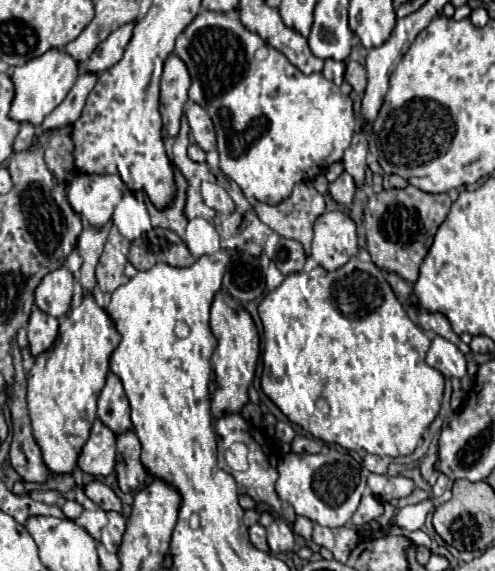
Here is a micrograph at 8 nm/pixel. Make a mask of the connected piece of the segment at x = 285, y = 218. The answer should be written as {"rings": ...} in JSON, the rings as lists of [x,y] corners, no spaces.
{"rings":[[[310,182],[296,184],[292,194],[278,206],[256,202],[254,208],[264,224],[268,224],[282,238],[300,242],[304,246],[306,256],[310,256],[308,250],[312,242],[314,222],[316,218],[320,218],[320,214],[326,212],[324,196],[316,192],[316,188]]]}

